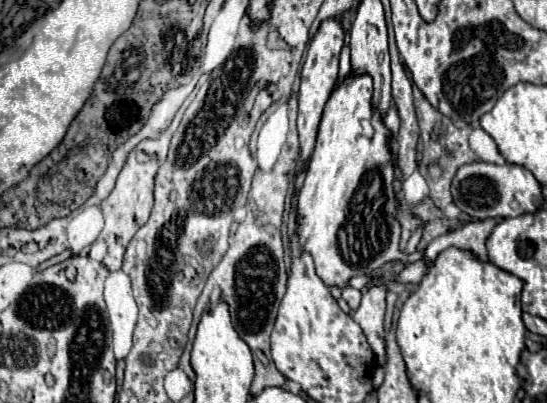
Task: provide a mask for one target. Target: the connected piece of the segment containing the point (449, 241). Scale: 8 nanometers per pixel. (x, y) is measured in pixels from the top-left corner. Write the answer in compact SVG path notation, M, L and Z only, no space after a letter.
M487 218L487 220L473 220L467 222L439 238L435 238L429 248L425 250L425 258L435 260L435 256L439 256L439 252L447 250L449 246L455 246L459 250L467 250L475 256L479 256L479 260L487 260L487 250L485 250L485 240L491 234L491 230L501 222L503 218Z

